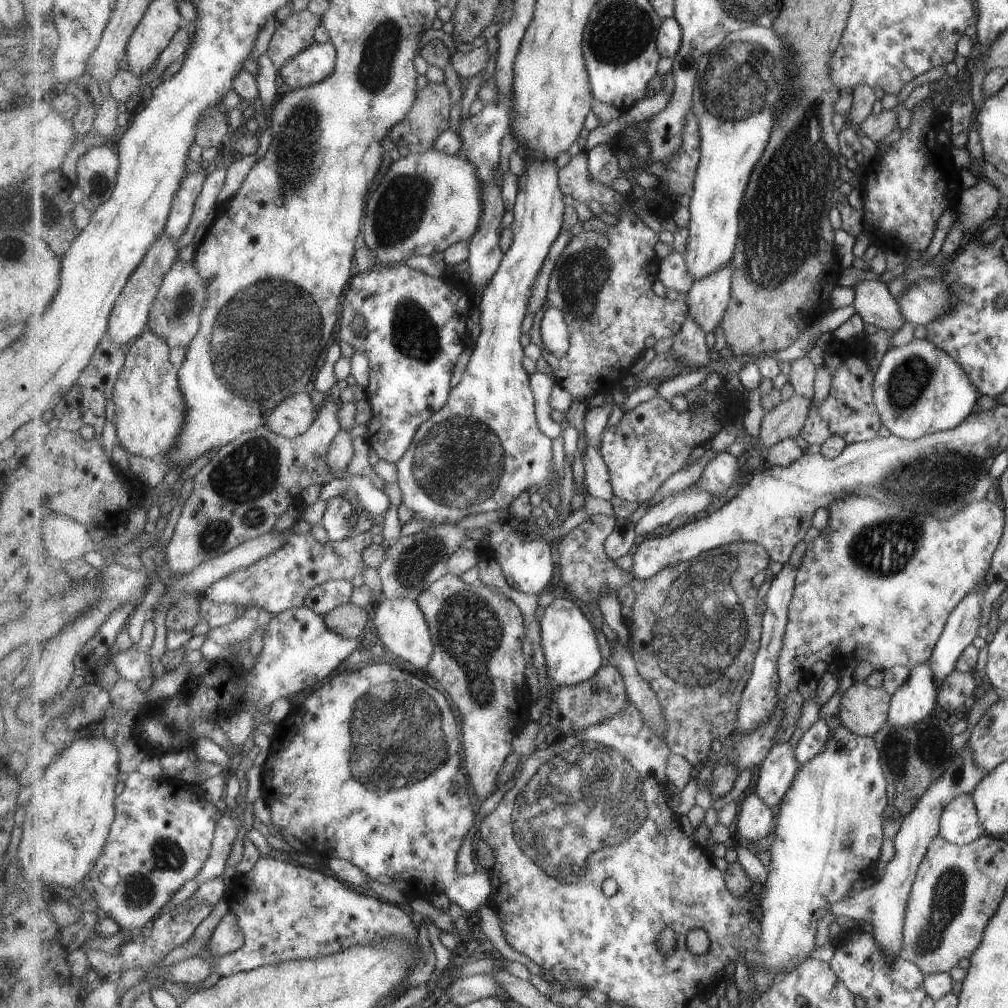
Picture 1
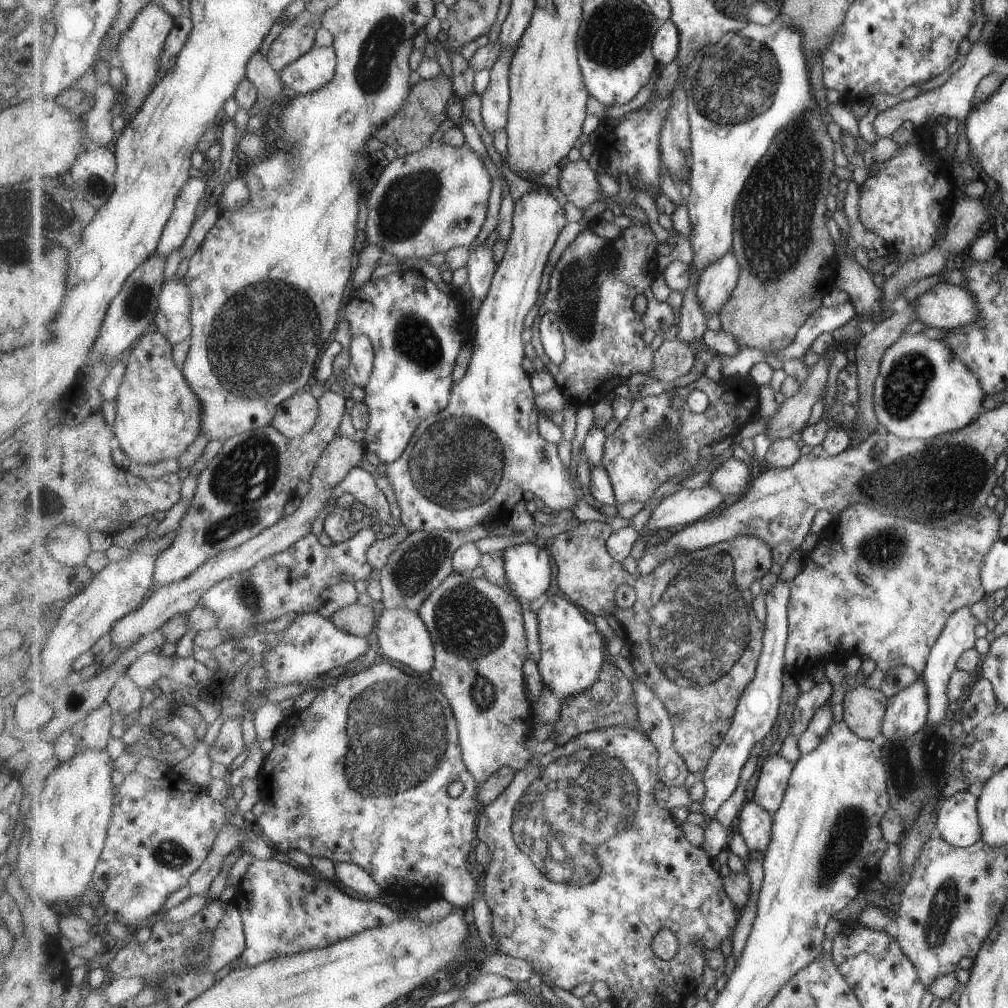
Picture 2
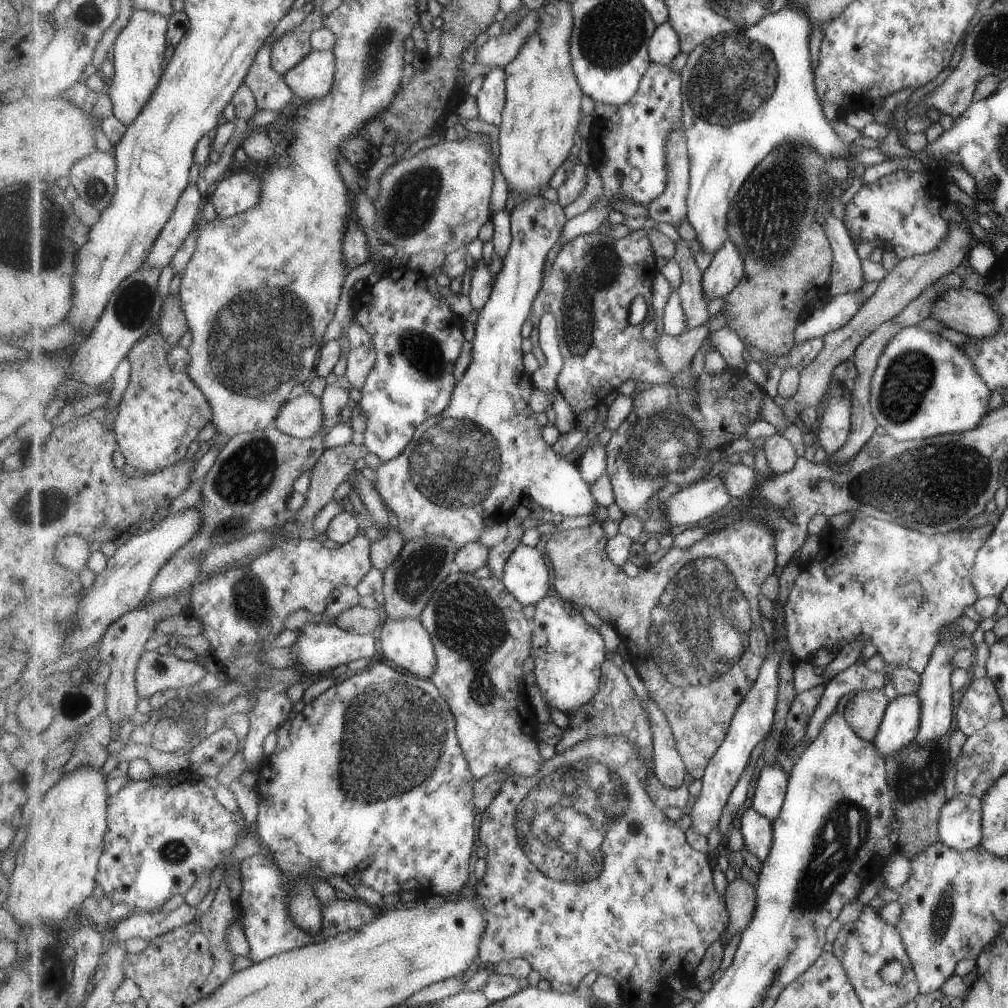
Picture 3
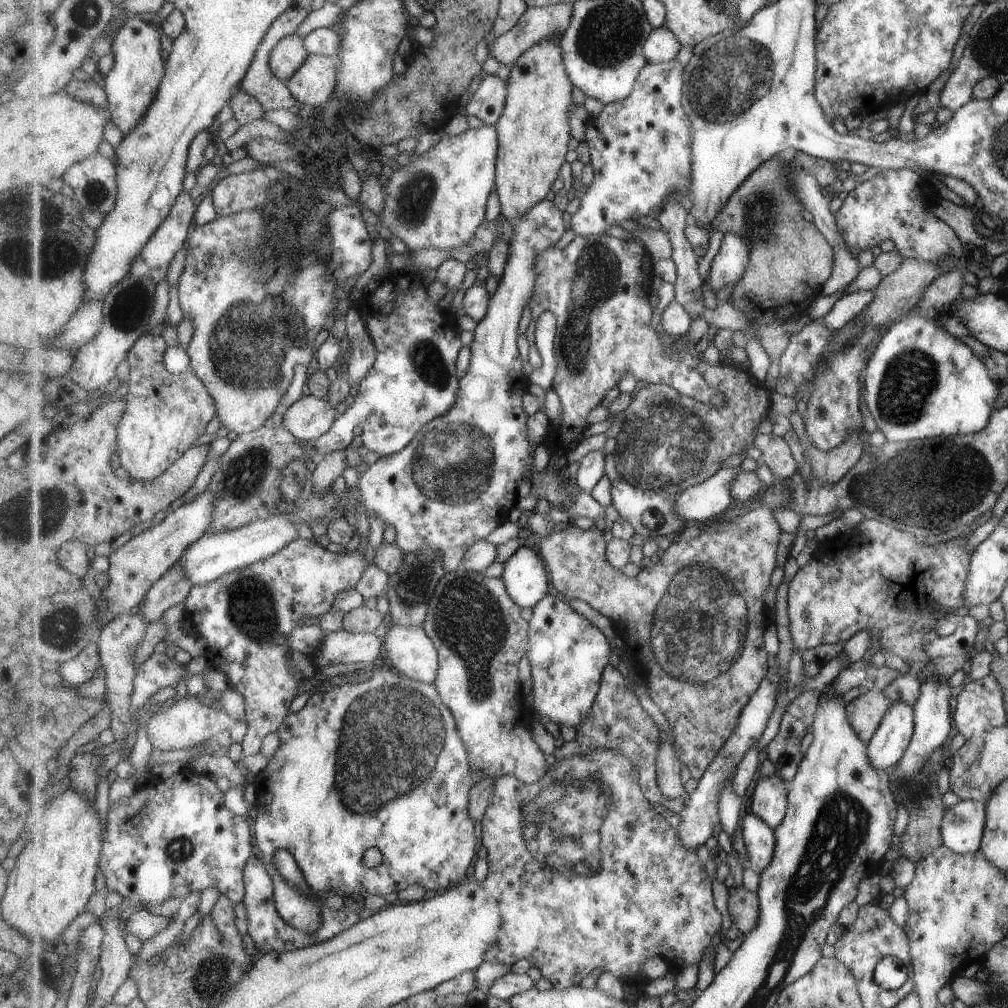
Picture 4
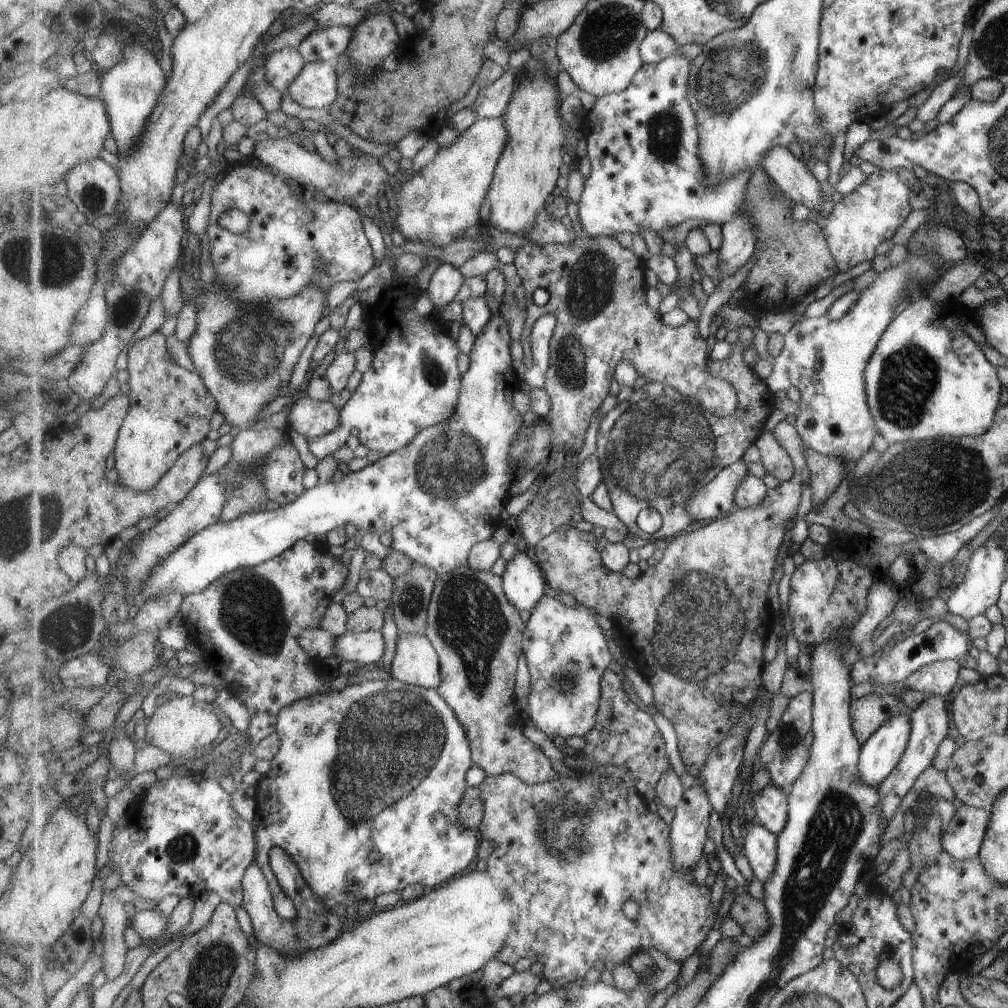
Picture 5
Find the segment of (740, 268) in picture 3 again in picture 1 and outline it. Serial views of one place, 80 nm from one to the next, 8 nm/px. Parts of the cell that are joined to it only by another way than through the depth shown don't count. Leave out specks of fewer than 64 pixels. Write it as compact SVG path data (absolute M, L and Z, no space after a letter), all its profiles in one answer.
M729 260L729 264L721 270L695 281L688 293L688 308L691 308L693 318L707 334L721 325L721 320L727 313L733 297L734 278L735 266Z

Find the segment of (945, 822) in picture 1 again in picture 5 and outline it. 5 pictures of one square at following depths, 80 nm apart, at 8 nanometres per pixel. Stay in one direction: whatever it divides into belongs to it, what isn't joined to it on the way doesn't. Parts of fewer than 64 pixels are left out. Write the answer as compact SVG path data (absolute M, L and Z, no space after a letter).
M971 805L957 807L942 829L942 850L957 860L973 858L978 854L989 822L989 810Z

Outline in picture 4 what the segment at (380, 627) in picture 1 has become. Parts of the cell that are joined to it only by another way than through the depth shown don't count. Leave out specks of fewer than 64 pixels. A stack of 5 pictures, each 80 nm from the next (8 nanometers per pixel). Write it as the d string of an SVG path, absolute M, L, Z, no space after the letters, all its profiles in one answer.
M393 624L383 639L384 655L399 674L434 684L440 669L438 648L422 626Z

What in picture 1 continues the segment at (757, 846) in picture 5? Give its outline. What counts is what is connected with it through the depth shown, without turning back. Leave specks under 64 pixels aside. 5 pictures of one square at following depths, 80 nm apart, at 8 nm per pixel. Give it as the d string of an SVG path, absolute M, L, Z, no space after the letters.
M752 792L740 806L740 814L737 817L737 837L747 842L761 842L767 838L776 828L775 814L771 806L759 796Z

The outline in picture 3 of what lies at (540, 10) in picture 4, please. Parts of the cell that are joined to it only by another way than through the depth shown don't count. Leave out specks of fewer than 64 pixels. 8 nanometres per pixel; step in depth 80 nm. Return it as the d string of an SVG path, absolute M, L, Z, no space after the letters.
M538 12L530 14L511 33L502 33L482 42L477 48L476 62L488 67L506 67L519 55L528 37L539 27Z

